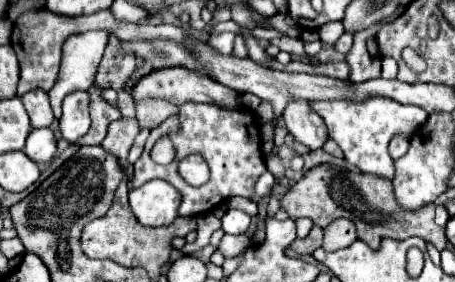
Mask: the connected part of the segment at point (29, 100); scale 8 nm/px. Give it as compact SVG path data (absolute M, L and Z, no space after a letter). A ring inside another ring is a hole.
M32 90L28 94L22 96L22 102L26 106L26 112L30 116L32 128L46 128L52 124L54 114L50 110L50 100L48 100L48 92L44 90Z

